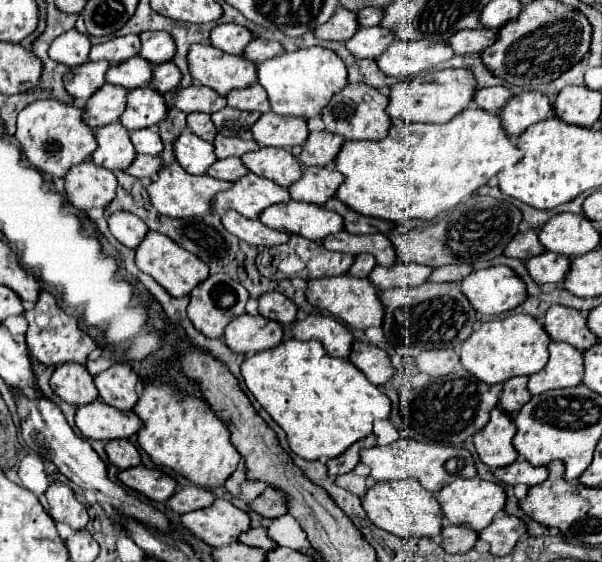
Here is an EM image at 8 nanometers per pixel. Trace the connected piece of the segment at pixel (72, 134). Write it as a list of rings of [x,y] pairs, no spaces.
[[[40,99],[18,113],[16,135],[28,161],[38,169],[56,177],[64,177],[72,165],[82,163],[96,151],[94,129],[84,123],[84,107],[66,105],[58,99]]]

